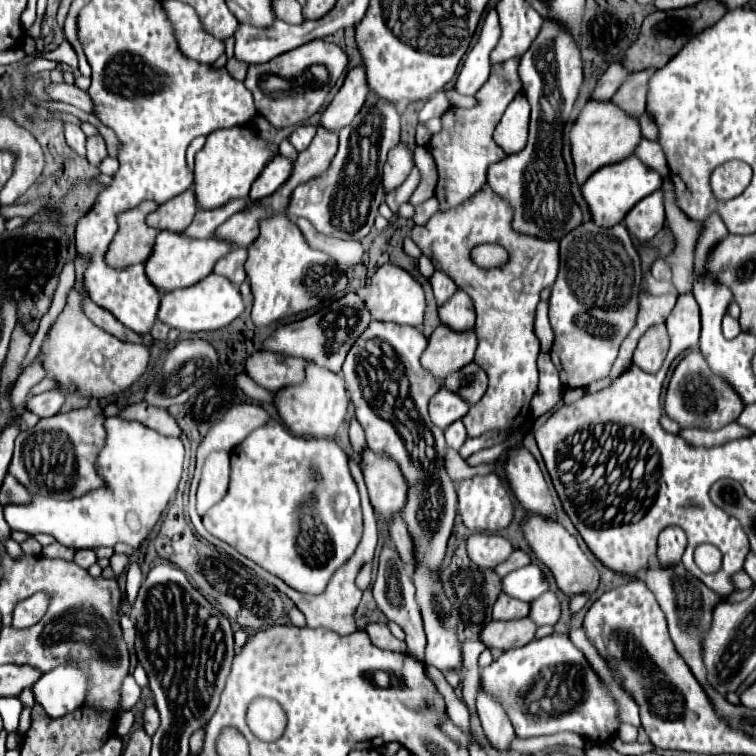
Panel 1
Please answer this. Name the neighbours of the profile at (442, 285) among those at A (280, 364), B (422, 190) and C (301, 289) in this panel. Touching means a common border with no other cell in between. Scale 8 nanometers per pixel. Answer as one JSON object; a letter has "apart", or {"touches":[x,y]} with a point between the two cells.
{"A":"apart","B":"apart","C":"apart"}

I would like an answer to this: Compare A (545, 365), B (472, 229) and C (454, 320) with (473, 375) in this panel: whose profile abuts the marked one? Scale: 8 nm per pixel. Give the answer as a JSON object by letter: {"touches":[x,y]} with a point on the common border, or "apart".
{"A":"apart","B":{"touches":[487,382]},"C":"apart"}

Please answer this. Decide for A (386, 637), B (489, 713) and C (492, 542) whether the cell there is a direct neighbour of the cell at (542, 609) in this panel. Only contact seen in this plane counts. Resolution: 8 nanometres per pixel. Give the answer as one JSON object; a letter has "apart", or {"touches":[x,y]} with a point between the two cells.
{"A":"apart","B":"apart","C":"apart"}

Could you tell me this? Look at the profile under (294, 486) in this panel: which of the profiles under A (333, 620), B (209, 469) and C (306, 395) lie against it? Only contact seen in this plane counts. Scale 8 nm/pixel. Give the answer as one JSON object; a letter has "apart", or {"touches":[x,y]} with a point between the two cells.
{"A":{"touches":[335,569]},"B":{"touches":[227,485]},"C":{"touches":[288,428]}}

